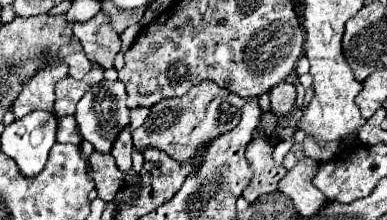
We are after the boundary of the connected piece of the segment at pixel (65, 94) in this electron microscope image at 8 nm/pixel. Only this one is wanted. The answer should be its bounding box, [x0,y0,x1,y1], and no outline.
[54,65,102,117]

